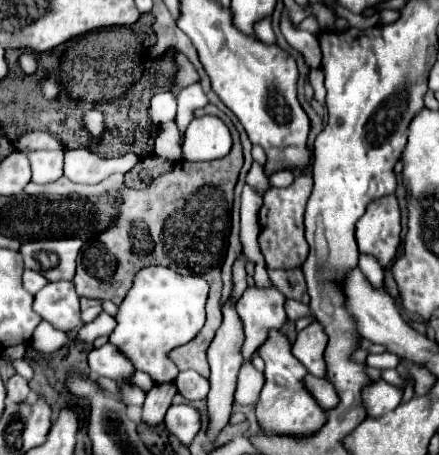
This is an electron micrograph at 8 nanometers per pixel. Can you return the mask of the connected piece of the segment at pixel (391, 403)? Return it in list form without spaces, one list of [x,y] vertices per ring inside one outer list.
[[[369,383],[361,391],[361,401],[367,417],[381,417],[401,403],[403,391],[389,383]]]

